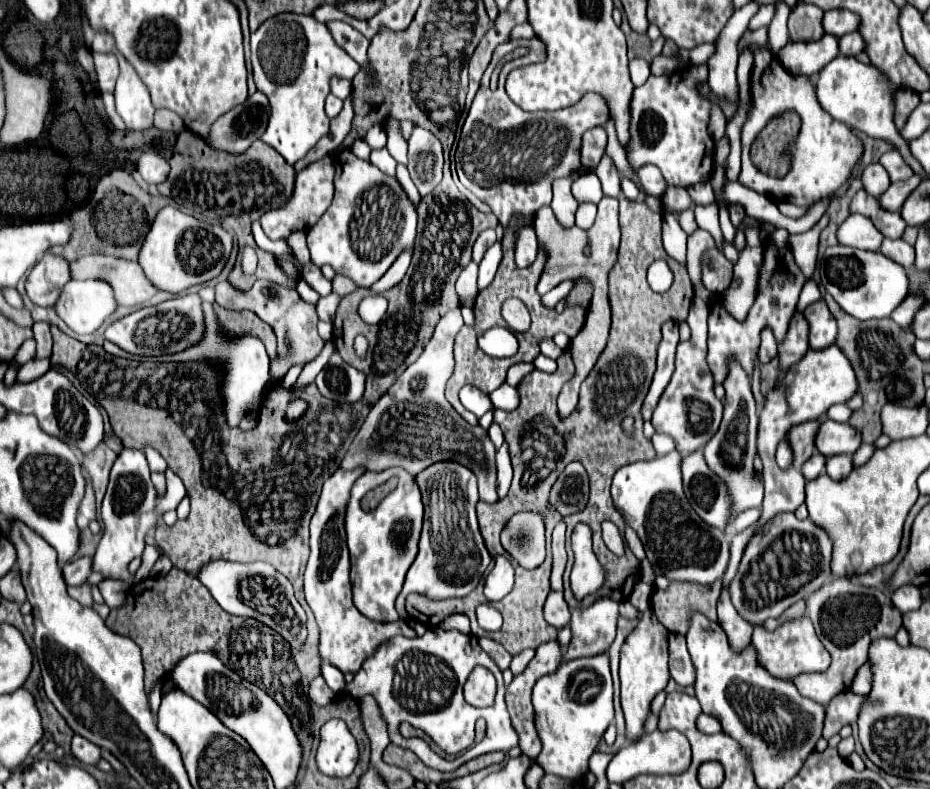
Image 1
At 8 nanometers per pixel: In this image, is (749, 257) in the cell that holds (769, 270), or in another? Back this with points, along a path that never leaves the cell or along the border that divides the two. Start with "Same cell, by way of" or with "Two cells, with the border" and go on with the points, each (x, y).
Two cells, with the border (719, 297), (728, 313), (731, 313), (740, 321), (746, 318), (750, 307), (754, 304), (756, 291), (758, 290), (758, 273), (764, 252), (763, 243)

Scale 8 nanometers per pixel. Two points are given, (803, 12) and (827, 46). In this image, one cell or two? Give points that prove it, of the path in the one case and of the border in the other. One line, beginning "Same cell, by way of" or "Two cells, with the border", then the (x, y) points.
Two cells, with the border (789, 42), (817, 41), (818, 39), (820, 39), (820, 37), (823, 37), (825, 34)

